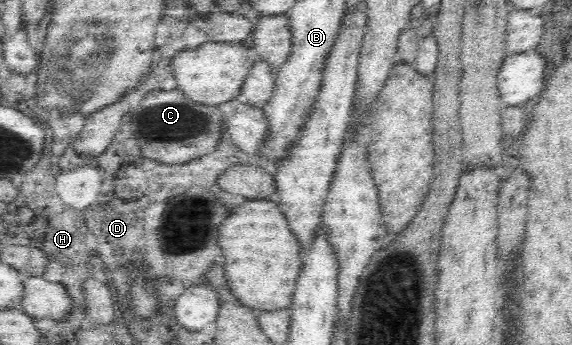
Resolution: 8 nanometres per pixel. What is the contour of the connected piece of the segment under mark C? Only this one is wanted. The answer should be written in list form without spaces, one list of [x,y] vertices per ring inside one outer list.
[[[178,89],[157,90],[148,93],[139,107],[131,110],[128,122],[145,159],[155,159],[165,164],[184,164],[216,148],[223,127],[223,113],[217,106],[185,99]]]

